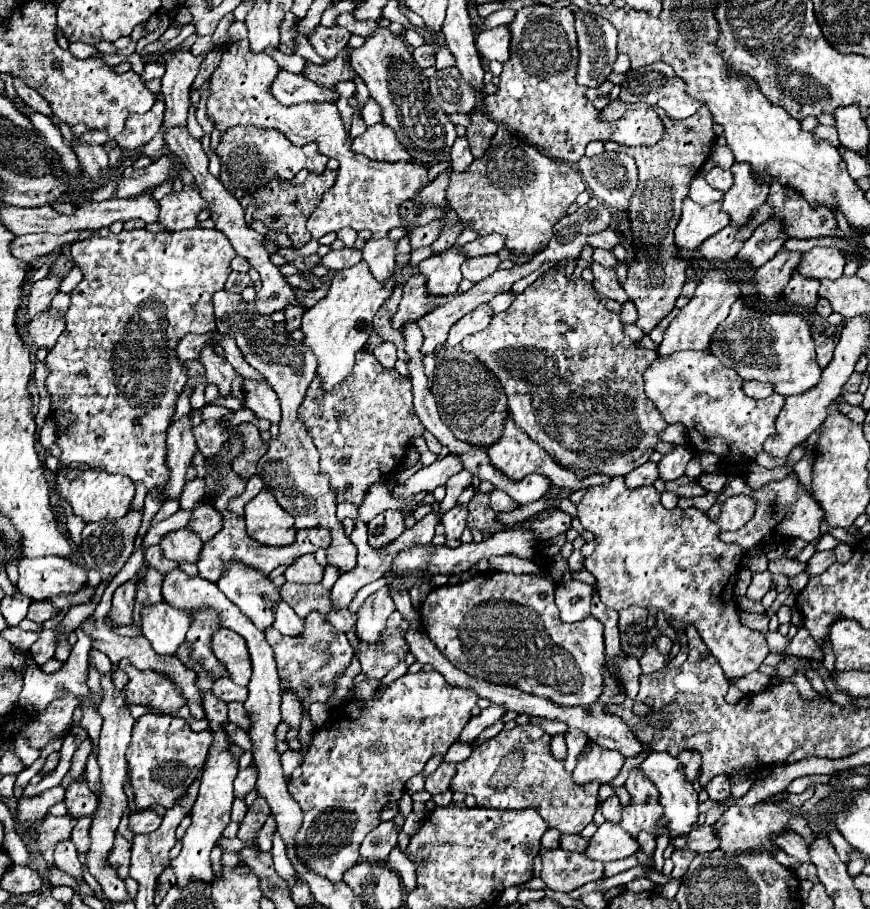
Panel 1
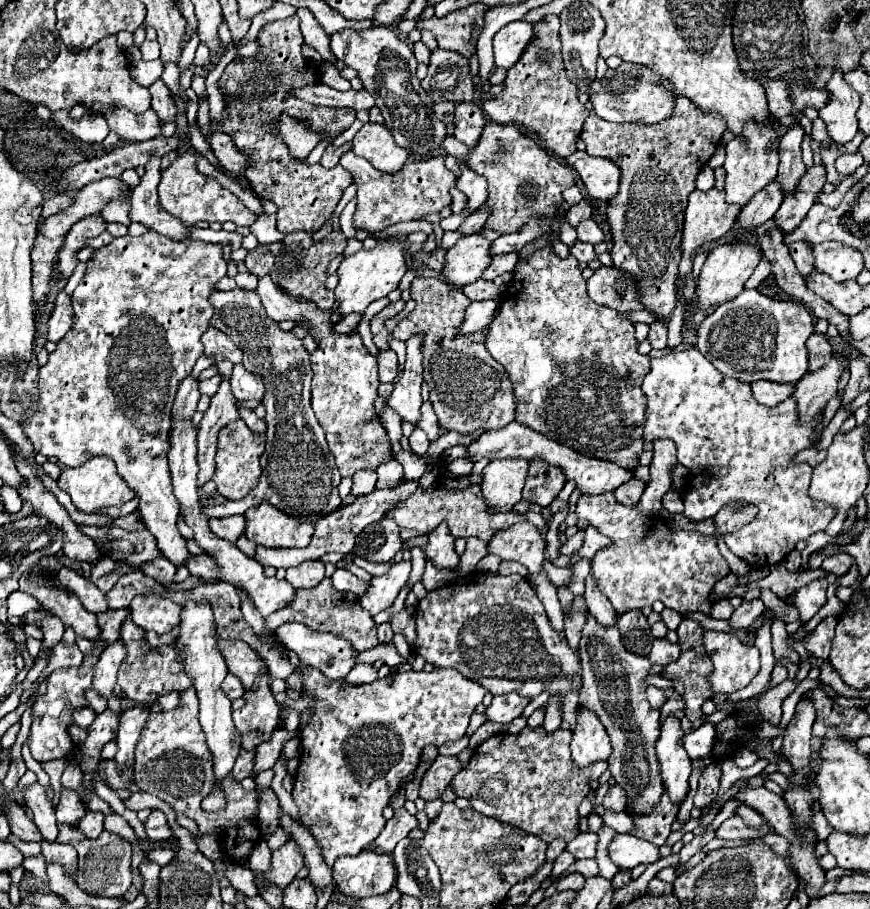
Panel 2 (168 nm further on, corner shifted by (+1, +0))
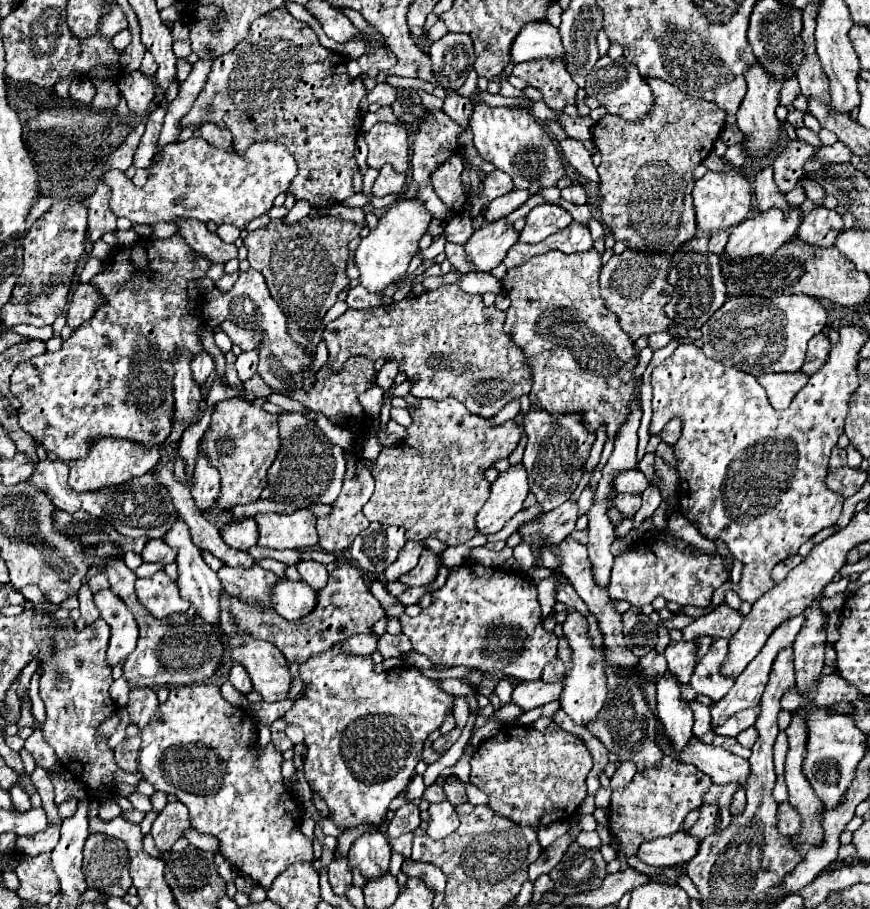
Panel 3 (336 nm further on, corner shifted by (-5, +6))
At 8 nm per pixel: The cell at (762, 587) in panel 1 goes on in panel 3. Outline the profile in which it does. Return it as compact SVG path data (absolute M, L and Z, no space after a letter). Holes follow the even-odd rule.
M726 604L718 606L710 614L694 620L686 628L682 628L682 640L696 640L700 636L710 636L712 640L718 638L732 638L732 634L740 628L744 616L738 610L728 608Z

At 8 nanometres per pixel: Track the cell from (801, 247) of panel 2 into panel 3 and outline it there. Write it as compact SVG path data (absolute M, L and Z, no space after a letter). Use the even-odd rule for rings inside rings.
M820 206L802 218L798 238L804 238L804 242L812 242L812 246L832 246L842 228L842 216L834 210Z

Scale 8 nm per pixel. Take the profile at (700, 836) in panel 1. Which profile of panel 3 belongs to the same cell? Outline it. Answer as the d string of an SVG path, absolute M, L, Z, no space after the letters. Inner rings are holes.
M788 802L778 806L778 830L784 836L798 836L802 832L802 818Z

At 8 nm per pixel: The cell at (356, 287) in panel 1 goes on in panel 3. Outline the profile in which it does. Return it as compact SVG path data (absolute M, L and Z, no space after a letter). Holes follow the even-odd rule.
M412 198L412 200L398 200L394 206L390 206L384 216L378 220L378 226L370 230L366 238L360 240L358 250L354 254L356 266L360 270L360 282L370 292L384 292L390 284L394 284L400 276L406 274L406 268L410 260L418 254L418 242L426 234L428 224L432 220L432 214L426 210L426 206Z

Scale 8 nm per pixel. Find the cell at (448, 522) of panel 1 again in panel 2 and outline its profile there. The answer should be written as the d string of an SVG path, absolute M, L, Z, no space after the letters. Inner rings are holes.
M442 522L430 532L430 540L424 546L426 558L434 560L438 568L456 568L460 556L454 550L454 536L448 530L448 524Z

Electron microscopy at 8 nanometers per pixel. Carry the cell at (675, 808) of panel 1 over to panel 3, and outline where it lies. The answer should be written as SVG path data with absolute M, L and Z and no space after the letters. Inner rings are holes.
M658 678L656 682L658 718L664 724L670 742L676 750L682 750L692 734L694 716L688 702L680 696L680 684L676 678Z

